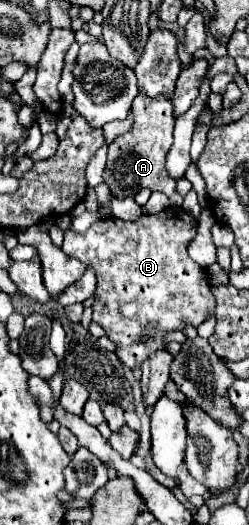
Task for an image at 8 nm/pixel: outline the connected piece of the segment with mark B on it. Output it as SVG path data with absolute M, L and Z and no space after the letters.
M170 206L160 214L142 214L136 222L104 218L82 234L72 230L64 234L62 250L68 256L80 260L84 266L94 268L96 272L98 284L94 294L92 320L98 322L106 330L106 336L118 344L116 354L128 368L140 368L142 362L154 350L158 350L158 346L164 346L164 334L168 330L178 330L182 320L188 320L192 326L200 326L216 312L216 298L212 294L208 272L186 252L192 236L196 236L196 218L178 206Z

